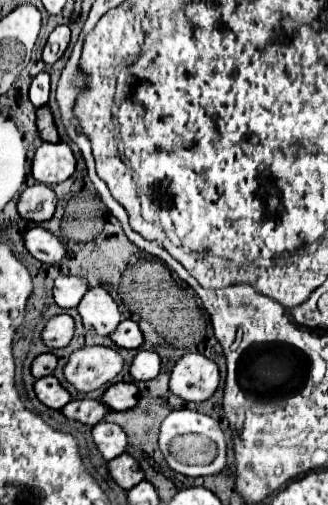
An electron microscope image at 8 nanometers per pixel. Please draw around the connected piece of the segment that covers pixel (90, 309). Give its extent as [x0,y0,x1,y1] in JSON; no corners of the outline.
[77,287,123,335]

